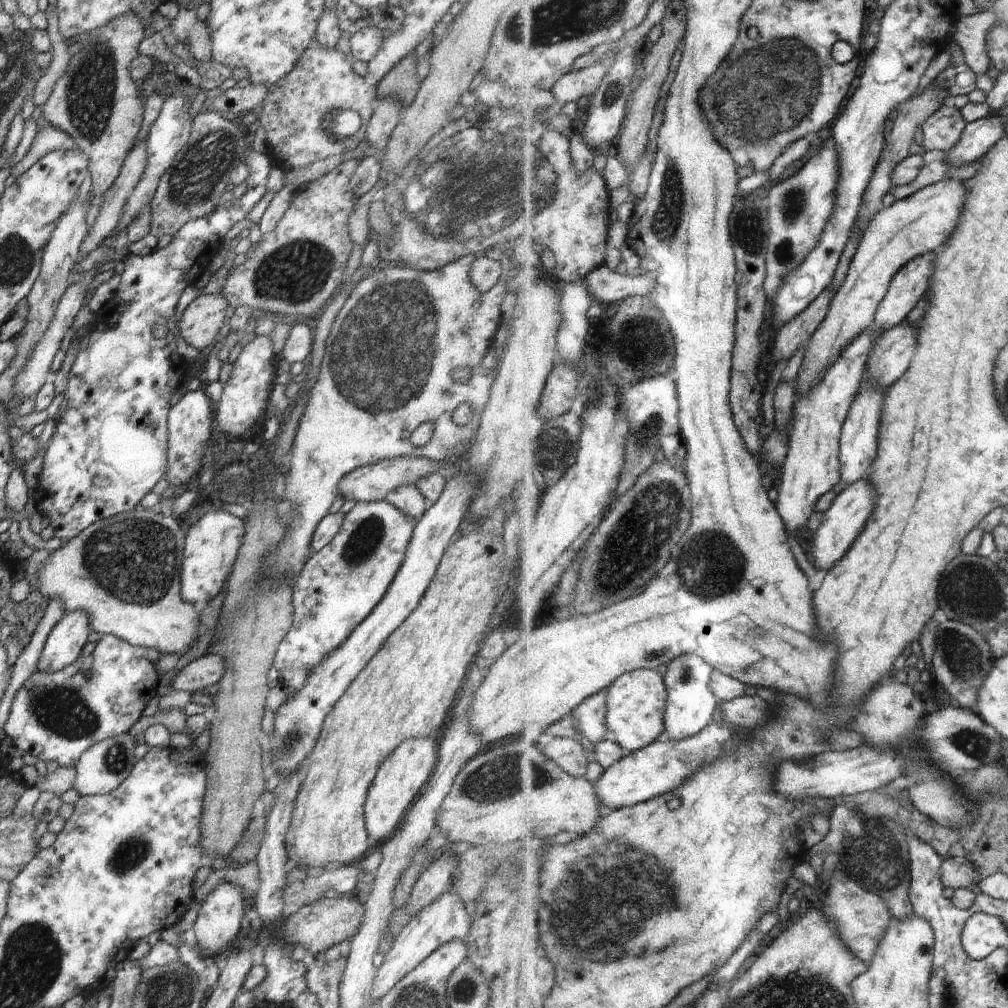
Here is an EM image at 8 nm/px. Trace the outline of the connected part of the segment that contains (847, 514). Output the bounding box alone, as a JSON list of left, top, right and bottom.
[810,479,878,568]

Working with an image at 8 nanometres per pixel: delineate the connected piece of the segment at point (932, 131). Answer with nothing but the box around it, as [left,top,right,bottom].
[923,103,968,151]

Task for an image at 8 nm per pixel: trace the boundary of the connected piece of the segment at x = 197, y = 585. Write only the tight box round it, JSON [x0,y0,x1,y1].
[180,509,245,608]

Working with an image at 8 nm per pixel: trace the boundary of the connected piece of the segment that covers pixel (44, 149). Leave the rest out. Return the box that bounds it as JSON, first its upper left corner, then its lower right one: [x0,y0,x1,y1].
[11,122,76,177]

